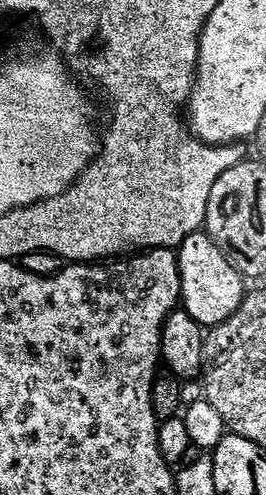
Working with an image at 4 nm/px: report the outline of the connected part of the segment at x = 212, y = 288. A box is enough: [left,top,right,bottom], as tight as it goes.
[177,232,244,328]

